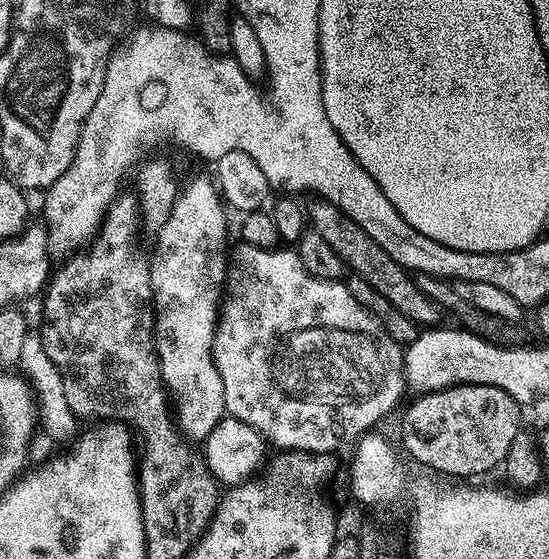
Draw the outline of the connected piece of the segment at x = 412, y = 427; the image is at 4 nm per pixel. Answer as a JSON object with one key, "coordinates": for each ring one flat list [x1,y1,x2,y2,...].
{"coordinates":[[457,384,454,388,442,388,436,392,425,392,414,397,415,401,403,412,403,448,419,464,432,468,432,473,447,478,475,478,482,472,498,469,509,454,509,445,521,431,518,400,505,390,484,384]]}

